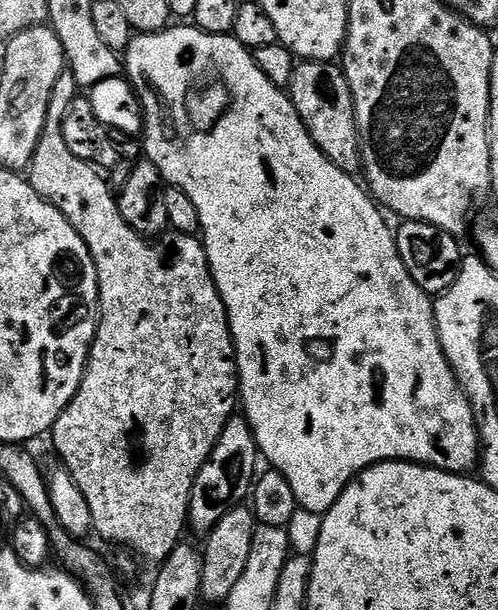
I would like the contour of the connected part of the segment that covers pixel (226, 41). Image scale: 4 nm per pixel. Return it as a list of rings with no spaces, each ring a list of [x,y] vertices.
[[[174,23],[169,27],[162,29],[158,33],[138,33],[132,38],[126,47],[124,54],[124,73],[128,78],[131,87],[137,93],[137,104],[140,106],[141,116],[144,118],[144,136],[146,135],[146,153],[145,156],[160,171],[163,182],[167,186],[174,186],[188,195],[192,204],[196,207],[199,215],[200,240],[202,246],[206,249],[208,263],[210,264],[210,274],[220,291],[220,299],[226,308],[226,318],[230,324],[230,334],[234,340],[234,360],[238,371],[238,388],[240,390],[240,409],[247,421],[250,422],[254,438],[258,444],[259,454],[263,458],[270,460],[269,464],[278,473],[288,479],[292,486],[292,495],[296,495],[298,508],[306,509],[312,514],[324,515],[334,506],[336,499],[341,495],[343,489],[362,472],[363,469],[369,469],[372,465],[377,465],[379,461],[409,461],[416,465],[429,465],[432,469],[443,469],[446,473],[460,473],[463,475],[471,472],[470,468],[477,466],[480,461],[480,438],[478,436],[478,425],[474,416],[474,409],[470,406],[470,401],[466,398],[466,393],[462,390],[462,384],[454,374],[453,367],[448,363],[448,359],[442,350],[442,344],[438,341],[438,331],[434,327],[434,301],[431,294],[425,293],[420,286],[408,275],[404,267],[404,259],[400,259],[398,250],[398,238],[395,230],[390,229],[386,222],[387,214],[380,208],[377,200],[361,184],[354,182],[355,178],[349,173],[340,171],[323,153],[318,150],[316,143],[308,135],[296,107],[290,102],[289,96],[279,86],[274,85],[260,71],[260,67],[254,62],[254,55],[246,46],[241,45],[232,35],[225,33],[205,33],[204,30],[195,27],[190,23]]]

